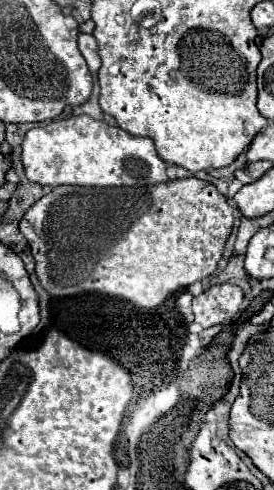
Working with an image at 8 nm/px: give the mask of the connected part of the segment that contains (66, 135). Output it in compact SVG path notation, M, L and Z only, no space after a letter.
M85 114L31 128L23 140L23 166L31 182L47 186L147 186L169 180L165 174L167 164L157 156L149 138L131 136Z

